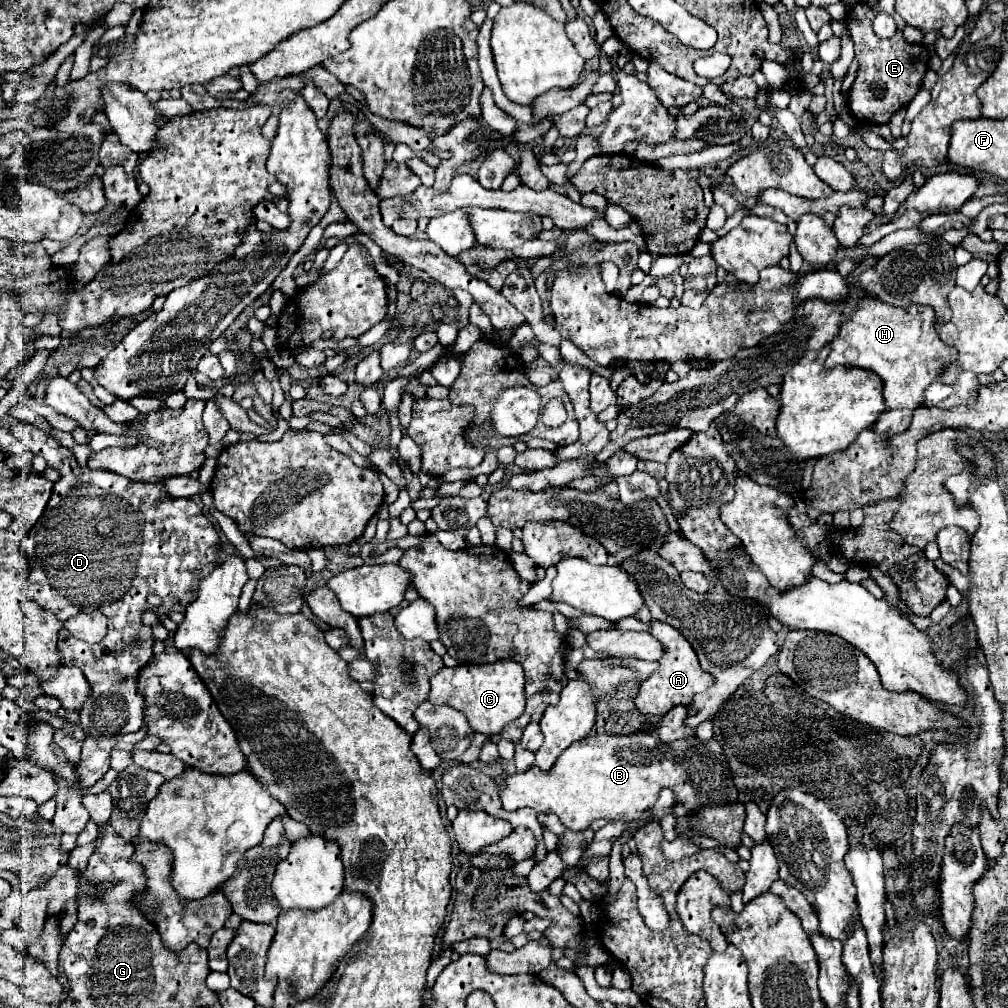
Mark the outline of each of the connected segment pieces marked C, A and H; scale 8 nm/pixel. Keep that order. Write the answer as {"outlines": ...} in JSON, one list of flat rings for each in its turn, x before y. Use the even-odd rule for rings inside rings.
{"outlines":[[[496,661,496,663,486,663,486,665,456,665,456,667,444,667,440,669,440,673,436,673,430,679,430,695,428,701,434,705,450,705,454,709,458,709,460,713,466,715,470,727,476,733,494,737,502,731,502,727,514,719,518,719,524,711,526,699,524,699,524,671,522,665,516,661]],[[652,621,652,631,650,633,664,645,666,653,660,659,658,673,650,675,646,681,640,683,640,693,638,693,634,703,636,703,640,713,662,717,662,715,666,715,676,705,690,705,692,697,696,693,702,693,706,687,710,687,714,683,714,677,700,667,698,657,696,657,694,649,692,649,692,645,684,639,684,635,680,631,672,629,666,623]],[[868,295,866,301,860,305,860,309,850,315,850,319,846,321,846,325,842,325,840,333,830,343,832,351,830,351,830,355,826,359,828,367,832,367,832,365,862,367,862,369,874,371,884,381,884,401,890,407,890,411,886,411,880,417,880,421,876,423,876,433,880,437,888,437,890,439,894,435,904,433,910,427,914,411,924,405,924,391,928,389,928,385,932,385,934,381,938,381,938,377,944,371,944,367,948,367,950,363,954,363,956,357,958,357,958,355,952,355,954,347,946,345,938,337,938,333,934,329,934,321,936,321,936,317,934,317,934,311,930,307,914,305,912,309,904,311,904,309,898,309,898,307,884,305,880,299,874,299,874,297]]]}

